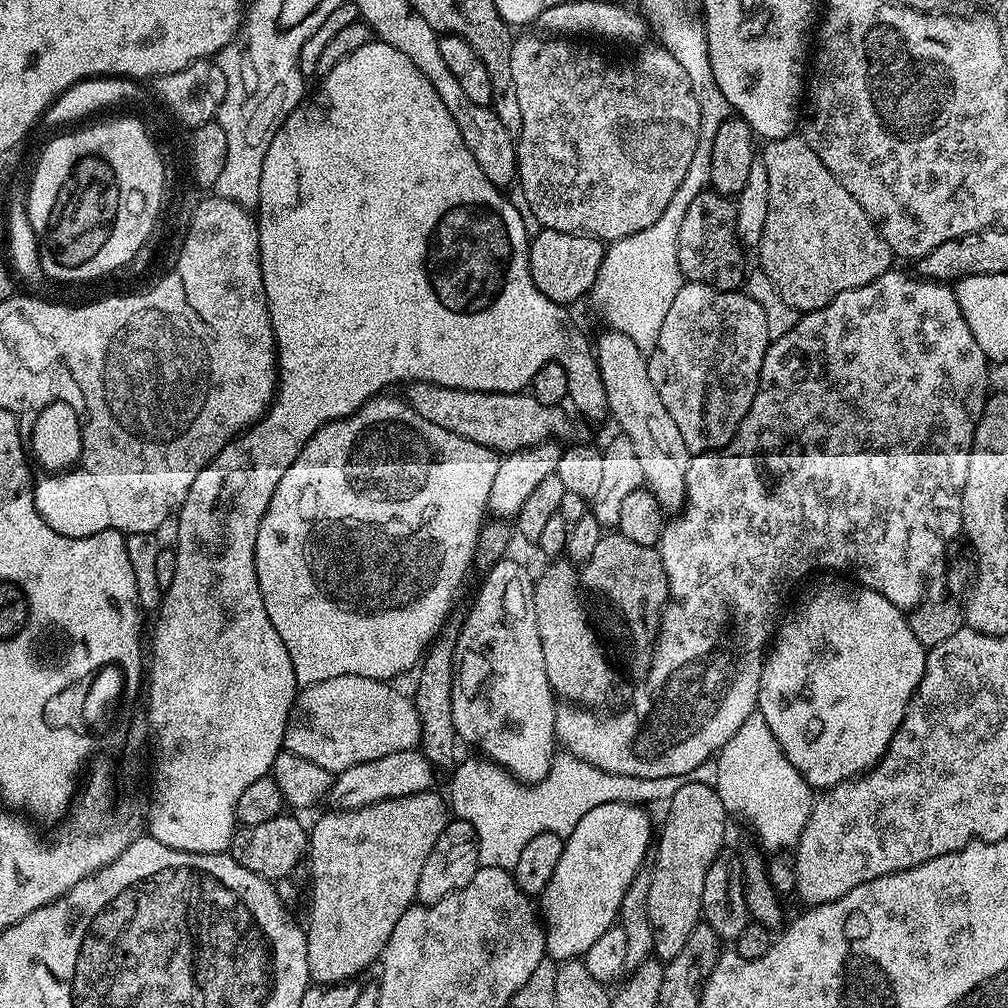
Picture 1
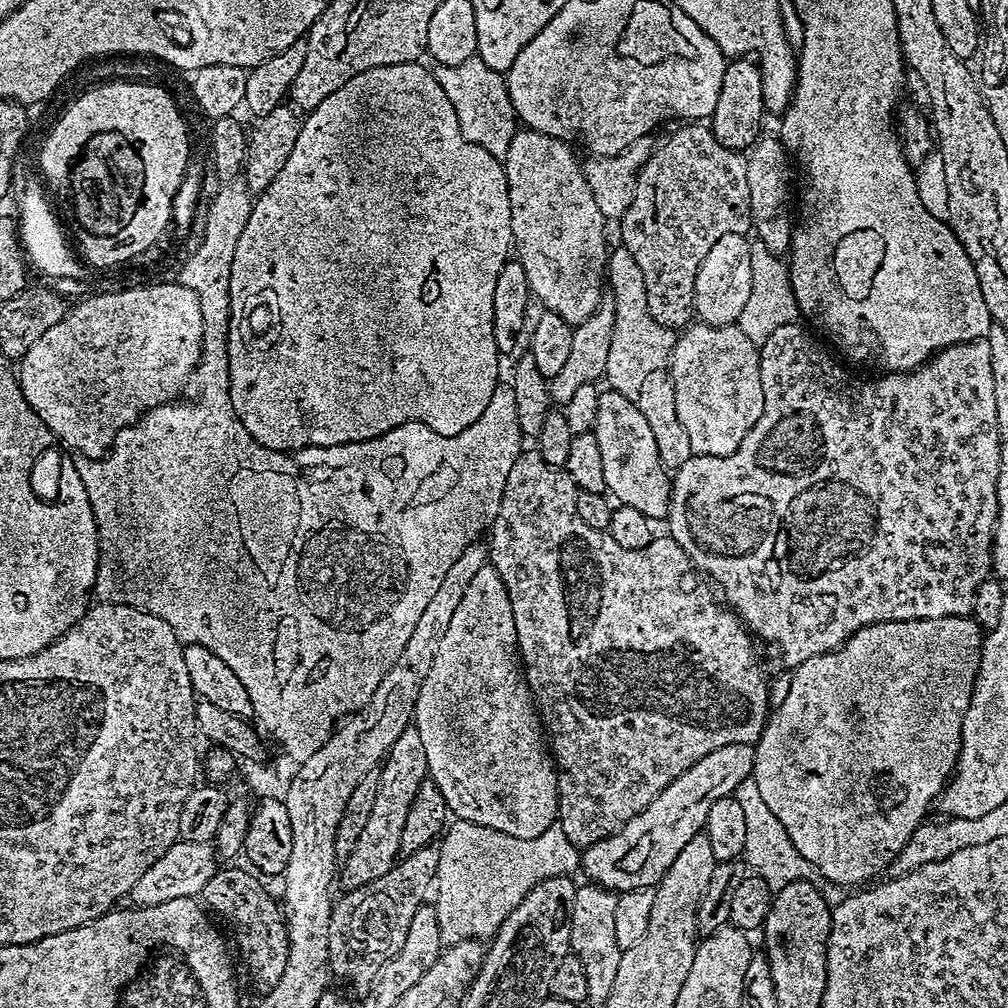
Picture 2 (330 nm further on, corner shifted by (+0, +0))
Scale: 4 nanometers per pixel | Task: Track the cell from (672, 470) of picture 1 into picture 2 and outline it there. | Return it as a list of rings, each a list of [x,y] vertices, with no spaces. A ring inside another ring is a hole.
[[[520,130],[502,163],[508,179],[514,252],[526,270],[532,296],[567,324],[579,326],[605,299],[610,243],[604,237],[604,215],[572,148],[550,134]]]

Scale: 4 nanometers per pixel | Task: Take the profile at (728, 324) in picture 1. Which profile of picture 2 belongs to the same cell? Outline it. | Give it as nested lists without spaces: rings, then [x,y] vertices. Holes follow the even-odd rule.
[[[693,322],[676,337],[670,361],[678,418],[690,438],[693,453],[734,456],[752,427],[766,416],[762,386],[761,349],[739,326],[716,327]]]

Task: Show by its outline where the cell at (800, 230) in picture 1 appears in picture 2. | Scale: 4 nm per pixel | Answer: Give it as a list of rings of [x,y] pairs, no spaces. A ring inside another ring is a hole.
[[[761,138],[756,141],[754,147],[751,149],[750,155],[748,156],[748,177],[750,178],[750,200],[752,202],[752,221],[754,223],[754,232],[757,236],[759,243],[767,246],[771,252],[777,254],[784,254],[793,247],[794,235],[792,236],[792,164],[794,168],[794,160],[790,155],[787,148],[784,147],[783,143],[779,139],[773,138],[773,140],[767,140],[767,138]]]

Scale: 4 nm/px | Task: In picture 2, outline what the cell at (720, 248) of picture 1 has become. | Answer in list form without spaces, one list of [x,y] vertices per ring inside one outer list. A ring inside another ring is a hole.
[[[685,123],[673,134],[660,154],[658,152],[641,169],[632,205],[624,212],[618,227],[619,243],[630,250],[634,262],[638,262],[638,268],[642,270],[654,322],[673,330],[687,328],[694,320],[696,279],[703,260],[714,244],[725,236],[745,235],[753,231],[748,156],[722,146],[707,123]]]

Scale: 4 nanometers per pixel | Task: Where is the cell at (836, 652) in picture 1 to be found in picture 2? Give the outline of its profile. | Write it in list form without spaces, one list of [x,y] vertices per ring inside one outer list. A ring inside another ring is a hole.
[[[955,616],[955,617],[954,617],[954,618],[936,618],[936,619],[934,619],[934,620],[911,620],[911,621],[910,621],[910,622],[904,622],[904,623],[890,623],[890,624],[879,624],[879,625],[872,625],[872,626],[871,626],[871,627],[869,627],[869,628],[864,628],[864,629],[863,629],[863,631],[861,631],[861,632],[860,632],[860,633],[856,633],[856,634],[855,634],[855,635],[853,635],[853,636],[852,636],[852,637],[851,637],[851,639],[850,639],[850,640],[849,640],[849,642],[848,642],[848,644],[846,644],[846,645],[845,645],[845,646],[841,646],[841,647],[839,647],[839,648],[837,648],[837,649],[836,649],[836,651],[835,651],[835,652],[827,652],[827,653],[826,653],[826,654],[822,654],[822,655],[821,655],[821,656],[815,656],[815,657],[814,657],[814,658],[810,658],[810,659],[809,659],[809,660],[807,660],[807,661],[806,661],[806,662],[805,662],[805,663],[804,663],[804,664],[801,664],[801,665],[799,665],[799,667],[797,667],[797,668],[796,668],[796,669],[795,669],[795,671],[793,671],[793,672],[796,672],[796,673],[794,673],[794,674],[793,674],[793,676],[792,676],[792,681],[790,681],[790,682],[789,682],[789,684],[788,684],[788,693],[786,693],[786,694],[785,694],[785,696],[784,696],[784,701],[782,701],[782,702],[781,702],[781,704],[780,704],[780,709],[778,709],[778,710],[777,710],[777,712],[776,712],[776,709],[775,709],[775,711],[773,711],[773,712],[772,712],[772,713],[771,713],[771,715],[769,715],[769,717],[768,717],[768,725],[767,725],[767,726],[766,726],[766,727],[765,727],[765,728],[764,728],[764,733],[762,733],[762,734],[761,734],[761,736],[760,736],[760,742],[759,742],[759,744],[757,744],[757,745],[755,745],[755,749],[756,749],[756,770],[755,770],[755,773],[754,773],[754,782],[755,782],[755,783],[756,783],[756,785],[757,785],[757,786],[758,786],[758,794],[762,794],[762,799],[764,799],[764,801],[766,801],[766,806],[770,806],[770,810],[771,810],[771,812],[772,812],[772,813],[773,813],[773,814],[774,814],[774,818],[778,818],[778,822],[782,822],[782,826],[783,826],[783,827],[784,827],[784,829],[785,829],[785,830],[786,830],[786,834],[790,834],[790,842],[794,842],[794,846],[798,846],[798,854],[802,854],[802,858],[806,858],[806,862],[807,862],[807,863],[808,863],[808,867],[809,867],[809,869],[812,869],[812,870],[815,870],[815,871],[816,871],[816,868],[817,868],[817,870],[818,870],[818,871],[820,871],[820,872],[821,872],[821,874],[822,874],[822,875],[824,875],[824,876],[825,876],[825,878],[826,878],[826,879],[828,879],[828,880],[829,880],[829,881],[828,881],[828,882],[827,882],[827,883],[828,883],[828,884],[829,884],[829,885],[832,885],[832,886],[845,886],[845,885],[844,885],[844,884],[862,884],[862,885],[858,885],[858,886],[864,886],[864,885],[867,885],[867,884],[868,884],[868,883],[869,883],[869,882],[872,882],[872,881],[868,881],[868,882],[867,882],[867,880],[872,880],[872,879],[874,879],[874,878],[875,878],[875,876],[880,876],[880,875],[882,875],[882,874],[883,874],[883,872],[885,872],[885,873],[887,873],[887,872],[888,872],[888,871],[889,871],[889,869],[891,869],[891,866],[892,866],[892,863],[893,863],[893,862],[894,862],[894,861],[895,861],[895,860],[896,860],[896,856],[897,856],[897,855],[899,855],[899,853],[900,853],[900,851],[901,851],[901,850],[903,850],[903,848],[904,848],[904,847],[906,847],[906,846],[907,846],[907,845],[908,845],[908,844],[909,844],[909,842],[911,842],[911,841],[912,841],[912,838],[913,838],[913,836],[915,836],[915,835],[916,835],[916,832],[917,832],[917,830],[918,830],[918,829],[920,829],[920,827],[921,827],[921,826],[922,826],[922,825],[923,825],[923,824],[924,824],[924,823],[925,823],[925,820],[924,820],[924,815],[926,815],[926,814],[927,814],[927,812],[928,812],[928,807],[930,807],[930,806],[931,806],[931,804],[933,804],[933,805],[935,805],[935,804],[936,804],[936,803],[937,803],[937,801],[939,801],[939,800],[940,800],[940,798],[941,798],[941,796],[942,796],[942,793],[943,793],[943,792],[944,792],[944,790],[945,790],[945,789],[946,789],[946,788],[947,788],[947,786],[948,786],[948,782],[949,782],[949,780],[951,780],[951,779],[952,779],[952,777],[953,777],[953,775],[954,775],[954,773],[955,773],[955,770],[956,770],[956,765],[957,765],[957,763],[958,763],[958,761],[959,761],[959,758],[960,758],[960,739],[961,739],[961,738],[962,738],[962,730],[963,730],[963,729],[964,729],[964,715],[965,715],[965,714],[966,714],[966,710],[967,710],[967,709],[968,709],[968,707],[969,707],[969,706],[971,706],[971,705],[972,705],[972,692],[973,692],[973,691],[975,691],[975,689],[976,689],[976,677],[977,677],[977,676],[979,676],[979,674],[980,674],[980,662],[981,662],[981,659],[982,659],[982,649],[983,649],[983,647],[984,647],[984,644],[985,644],[985,641],[986,641],[986,640],[985,640],[985,637],[984,637],[984,636],[983,636],[983,635],[982,635],[982,636],[981,636],[981,637],[980,637],[980,631],[982,631],[982,628],[981,628],[981,625],[980,625],[980,624],[979,624],[979,623],[977,623],[977,621],[976,621],[976,620],[975,620],[975,619],[972,619],[972,618],[969,618],[969,617],[967,617],[967,616]]]

